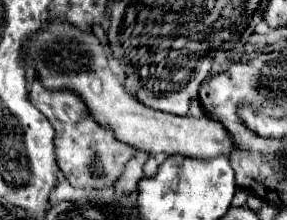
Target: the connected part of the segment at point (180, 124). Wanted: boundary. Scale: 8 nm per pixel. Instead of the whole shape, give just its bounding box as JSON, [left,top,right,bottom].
[23,19,233,159]

